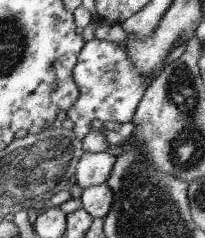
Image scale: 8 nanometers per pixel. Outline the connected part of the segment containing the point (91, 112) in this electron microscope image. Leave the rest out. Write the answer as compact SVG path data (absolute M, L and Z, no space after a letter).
M97 38L84 42L78 53L72 78L78 89L78 98L66 111L66 118L73 123L72 132L79 141L96 125L105 122L130 122L150 82L149 75L142 75L135 69L124 48Z

